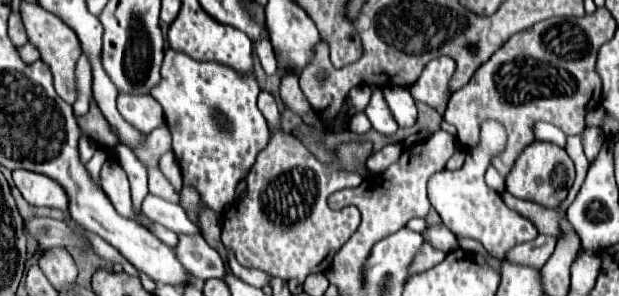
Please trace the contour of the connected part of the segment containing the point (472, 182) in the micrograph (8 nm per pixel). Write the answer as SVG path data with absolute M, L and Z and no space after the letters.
M486 121L482 133L482 145L468 151L462 167L458 171L442 169L434 173L428 181L428 199L432 207L438 211L438 215L442 217L442 221L446 223L446 227L450 227L450 231L460 239L466 237L480 241L484 249L496 259L502 259L502 255L510 247L518 243L526 243L538 235L530 219L508 209L502 197L484 183L484 175L490 165L490 159L494 157L494 153L502 151L504 145L506 145L506 133L502 131L502 125L498 125L496 121Z

